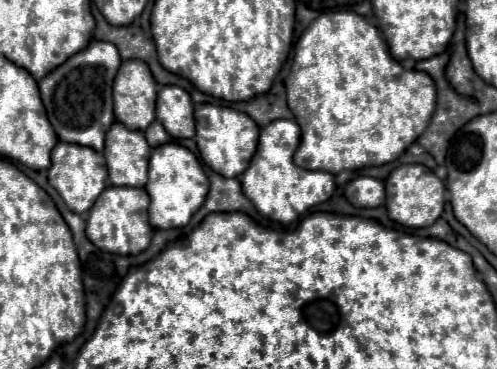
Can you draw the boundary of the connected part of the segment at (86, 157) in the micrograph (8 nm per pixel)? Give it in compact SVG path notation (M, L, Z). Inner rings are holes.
M60 141L56 149L52 149L52 165L48 169L48 181L60 193L60 197L64 199L70 211L86 213L94 205L96 197L104 191L106 181L108 181L108 169L104 165L104 155L94 149L82 147L82 145Z

